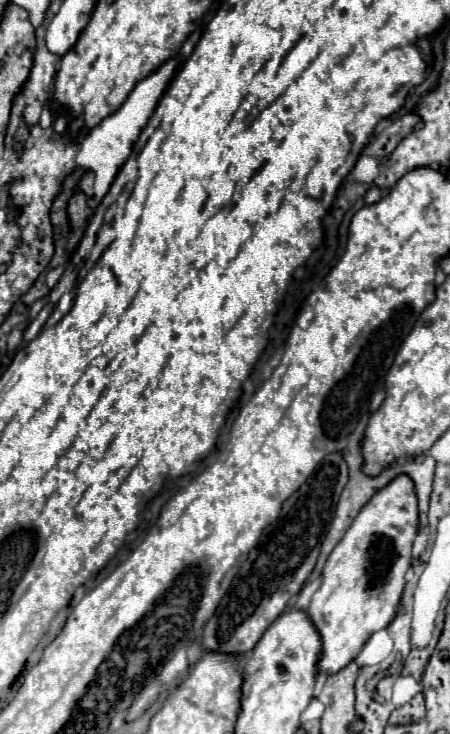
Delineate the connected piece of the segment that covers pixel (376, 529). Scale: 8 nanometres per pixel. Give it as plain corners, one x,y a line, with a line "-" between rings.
395,478
391,486
383,488
371,498
367,506
363,506
345,536
329,554
321,574
321,586
313,594
311,604
305,610
321,636
321,658
317,660
319,674
331,676
345,668
361,652
371,634
387,628
389,622
395,618
395,608
405,588
405,574
411,566
411,546
417,536
417,514
417,498
411,486
411,478

